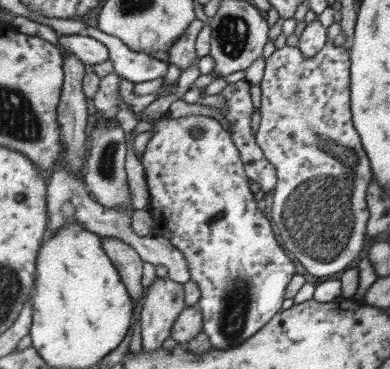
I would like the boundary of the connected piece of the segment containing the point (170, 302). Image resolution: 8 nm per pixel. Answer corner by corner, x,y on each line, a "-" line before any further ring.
165,276
156,278
142,298
139,325
142,349
146,352
163,351
161,343
170,337
173,320
185,308
184,289

